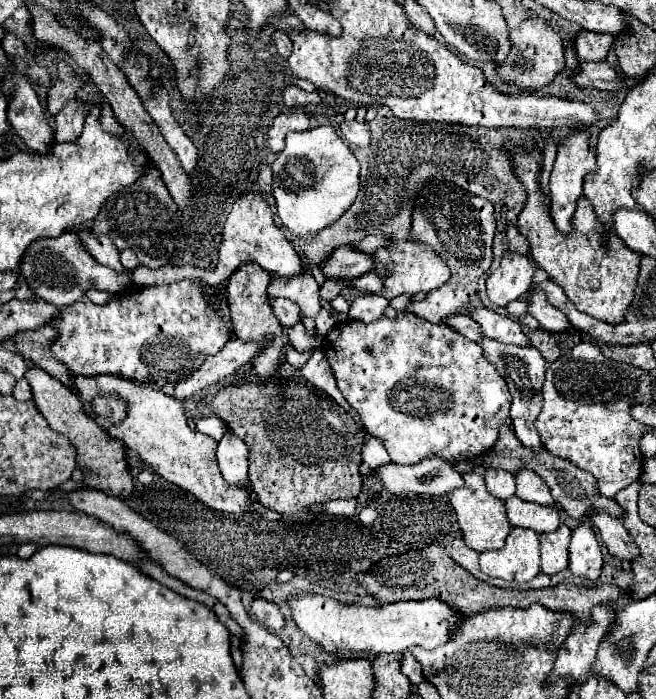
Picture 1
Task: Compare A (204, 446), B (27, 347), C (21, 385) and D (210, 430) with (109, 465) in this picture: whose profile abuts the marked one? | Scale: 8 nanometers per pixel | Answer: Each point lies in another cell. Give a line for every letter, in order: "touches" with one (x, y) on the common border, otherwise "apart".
A: touches (117, 440)
B: touches (50, 375)
C: touches (30, 387)
D: apart

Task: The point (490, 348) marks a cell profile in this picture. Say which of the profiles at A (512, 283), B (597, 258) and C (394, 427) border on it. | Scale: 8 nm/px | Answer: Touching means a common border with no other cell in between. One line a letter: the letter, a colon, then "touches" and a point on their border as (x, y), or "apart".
A: apart
B: apart
C: touches (501, 377)

